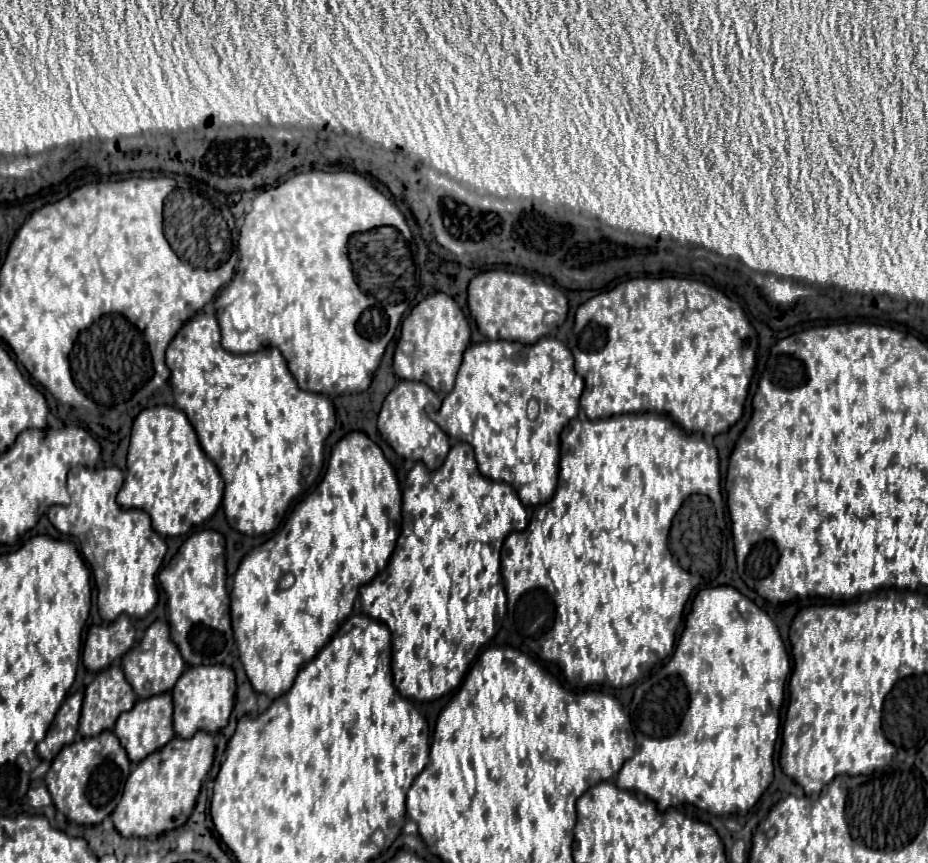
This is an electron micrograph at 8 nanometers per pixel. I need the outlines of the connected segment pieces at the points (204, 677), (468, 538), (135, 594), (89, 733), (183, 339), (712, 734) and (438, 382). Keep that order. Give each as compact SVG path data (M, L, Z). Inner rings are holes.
M200 665L188 667L172 689L174 699L174 731L178 737L192 737L198 731L218 733L228 725L234 709L236 677L234 671L224 665Z
M456 443L450 449L442 469L430 473L422 463L416 463L414 469L408 473L404 499L402 499L402 517L404 517L402 531L400 531L400 537L398 537L398 543L396 543L396 549L390 557L388 567L382 573L378 573L378 577L374 577L374 581L370 585L364 585L360 589L360 611L364 615L384 623L392 633L392 673L394 673L394 683L398 685L398 691L408 699L436 701L460 685L470 663L494 639L498 625L506 615L506 593L504 593L502 575L500 575L500 549L502 549L504 539L512 531L524 531L528 527L528 513L526 513L524 505L520 503L518 493L512 485L506 485L504 481L490 481L488 477L482 477L482 473L478 471L478 463L474 459L474 449L470 449L470 445L466 445L466 443Z
M80 467L78 473L68 475L68 493L72 497L70 505L54 505L48 511L50 523L60 533L78 539L82 555L94 573L98 587L98 611L106 623L116 621L122 613L142 619L156 607L156 573L160 571L168 551L166 541L152 529L146 513L140 509L126 511L116 503L122 483L124 473L116 467Z
M112 665L104 671L100 671L96 675L96 679L86 687L86 697L84 697L84 705L82 705L82 717L80 717L78 733L82 737L96 737L102 731L112 731L120 713L130 711L136 705L136 701L138 701L138 697L132 691L130 683L126 681L120 665Z
M200 311L196 317L192 317L180 331L178 335L174 337L174 341L170 343L168 351L166 351L166 365L170 369L170 385L172 385L172 393L174 393L174 399L176 399L176 405L178 409L182 409L186 413L186 417L190 419L190 423L194 425L196 433L198 433L198 439L200 439L200 445L204 449L204 453L214 461L214 465L218 465L218 471L222 473L222 479L226 483L226 489L224 489L224 499L222 499L222 505L224 505L224 513L226 513L226 519L228 523L238 529L240 533L244 535L266 535L270 531L276 531L278 525L282 523L288 507L306 493L304 485L302 485L302 469L306 465L314 465L314 485L320 483L322 479L322 467L324 467L324 443L328 439L328 435L332 433L334 425L336 425L336 413L334 413L334 407L330 403L330 399L326 395L318 395L318 393L306 393L302 389L298 389L292 373L288 371L288 365L286 365L286 359L282 357L282 353L276 349L276 347L266 347L262 351L256 351L256 353L246 353L246 355L236 355L236 353L230 353L226 351L222 345L220 345L220 327L218 327L218 321L214 315L206 315L204 311Z
M726 585L724 587L714 587L714 589L702 589L696 595L696 599L692 603L692 609L686 617L686 627L684 627L684 633L682 633L682 637L676 645L676 651L674 651L672 659L656 675L652 673L650 677L646 677L644 681L640 681L636 685L634 699L630 703L630 719L632 719L634 731L640 735L640 745L638 745L636 755L630 761L626 761L622 765L622 769L618 771L616 785L620 789L644 795L646 799L654 801L660 811L666 811L670 807L678 807L678 805L688 803L688 805L694 805L702 811L708 811L708 813L720 815L720 817L722 815L746 815L756 805L756 801L762 797L762 793L768 789L768 785L774 779L774 745L776 745L776 739L778 739L780 709L782 709L782 703L784 703L784 691L790 673L790 657L786 653L784 641L778 633L778 627L754 601L744 597L734 587L726 587Z
M436 293L420 301L402 322L393 357L395 376L403 380L424 381L440 395L450 393L454 377L462 365L462 355L470 345L470 325L462 309L452 297Z

